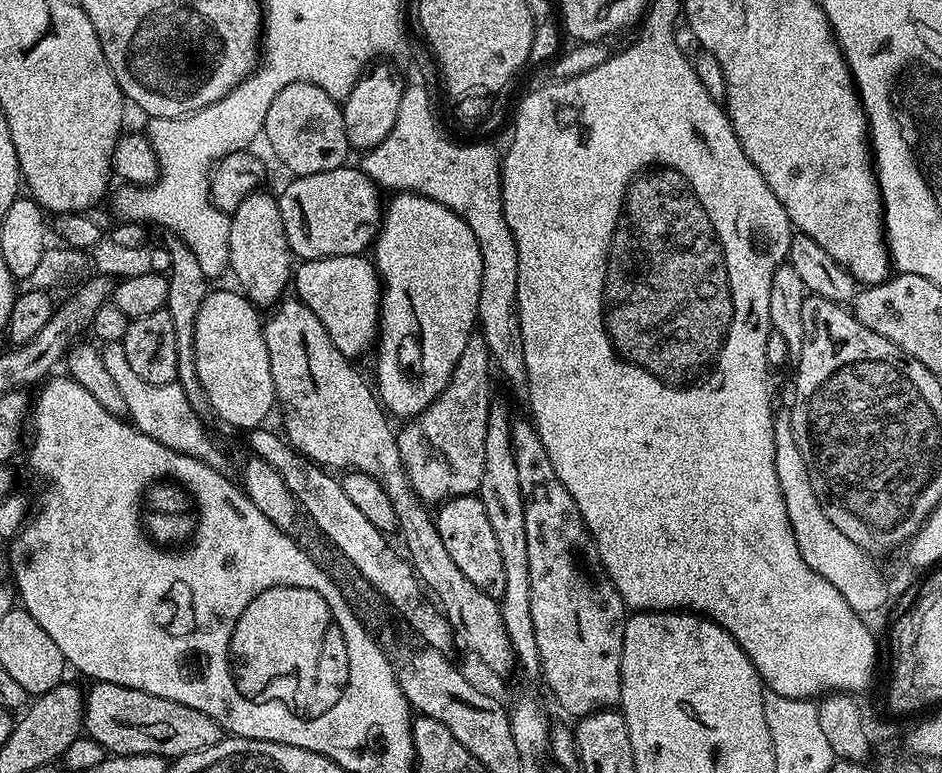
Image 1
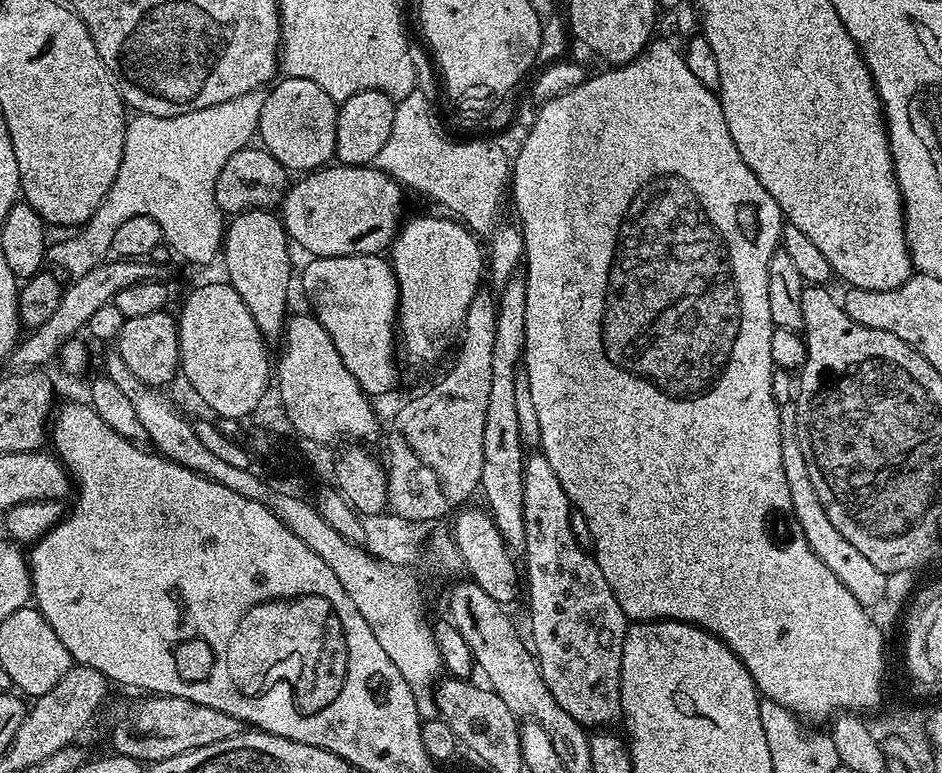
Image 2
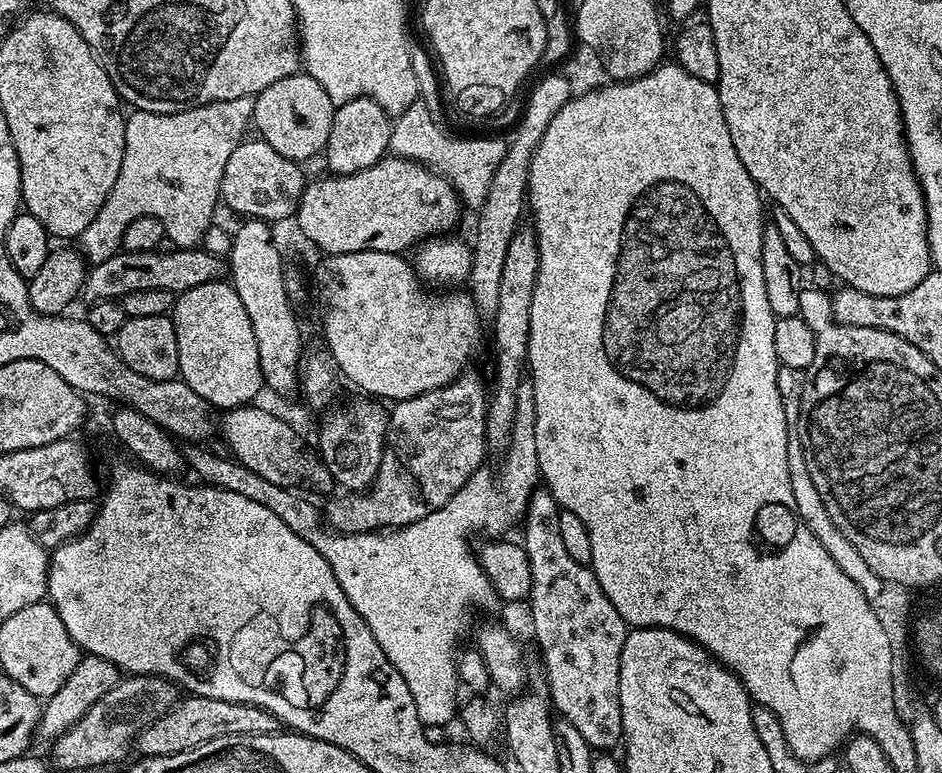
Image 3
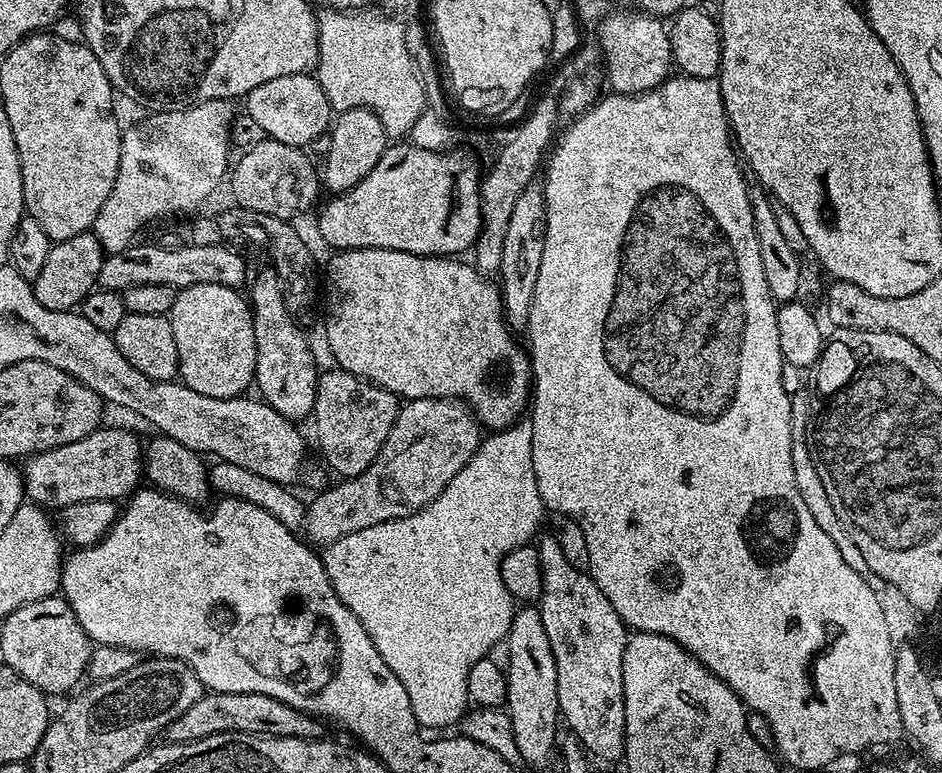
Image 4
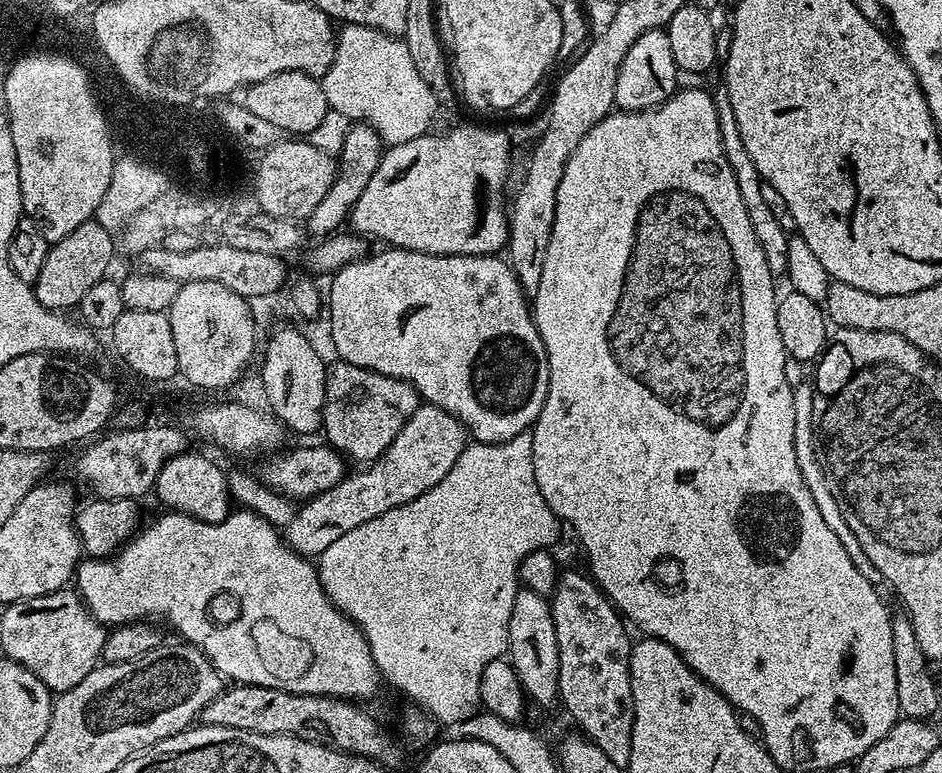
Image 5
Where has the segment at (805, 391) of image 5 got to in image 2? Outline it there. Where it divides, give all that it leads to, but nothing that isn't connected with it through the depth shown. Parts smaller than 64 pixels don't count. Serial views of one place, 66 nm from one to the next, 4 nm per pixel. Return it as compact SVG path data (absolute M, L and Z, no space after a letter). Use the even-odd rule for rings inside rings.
M795 403L780 404L780 433L782 434L782 470L786 470L786 486L790 486L790 502L794 502L794 514L798 518L798 526L802 526L802 534L806 534L806 542L818 558L858 598L858 602L867 609L872 609L881 600L885 593L888 573L879 572L870 561L857 550L850 546L838 530L834 530L834 522L826 518L826 510L822 502L818 502L818 490L814 490L814 482L810 482L810 470L806 470L806 458L802 458L802 446L798 446L798 422L796 421Z

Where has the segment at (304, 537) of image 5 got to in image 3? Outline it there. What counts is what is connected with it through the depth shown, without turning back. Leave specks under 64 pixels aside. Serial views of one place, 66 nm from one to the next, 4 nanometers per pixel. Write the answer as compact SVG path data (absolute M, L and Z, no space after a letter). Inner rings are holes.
M472 370L465 371L457 380L452 380L438 390L430 390L414 398L395 401L390 408L386 447L378 474L372 479L367 490L360 490L355 494L340 494L344 496L333 495L327 501L329 504L324 508L324 516L332 527L329 529L336 534L395 530L418 522L426 518L426 514L446 506L446 502L450 502L450 498L454 498L454 494L458 494L458 490L462 490L462 486L466 486L466 482L485 463L484 422L487 418L486 384L485 381L483 384Z

